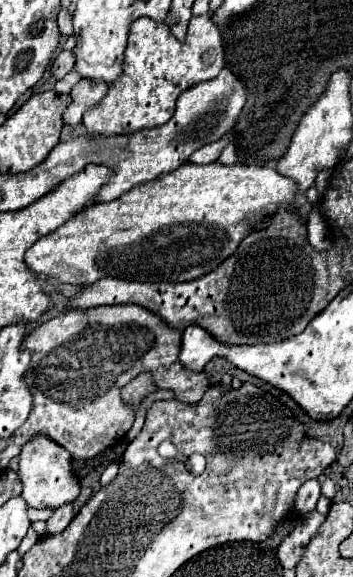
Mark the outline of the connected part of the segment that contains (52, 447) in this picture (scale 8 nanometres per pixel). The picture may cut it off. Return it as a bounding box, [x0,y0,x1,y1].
[18,434,80,508]

